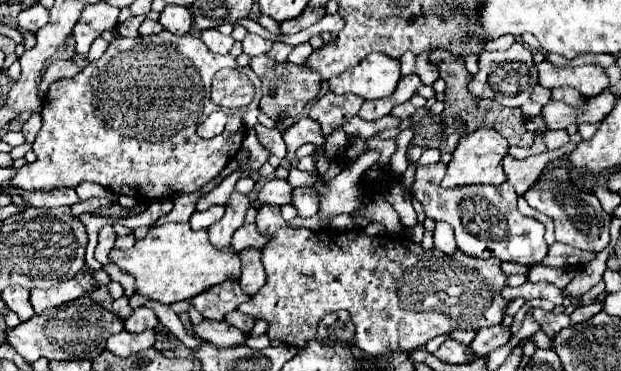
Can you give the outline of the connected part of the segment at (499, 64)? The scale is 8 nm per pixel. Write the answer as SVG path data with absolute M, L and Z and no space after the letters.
M513 44L509 50L497 50L497 52L481 52L479 54L479 72L473 76L469 88L473 96L495 100L503 106L517 108L523 106L531 98L531 90L537 86L537 72L535 62L531 58L531 52L523 48L521 44Z

